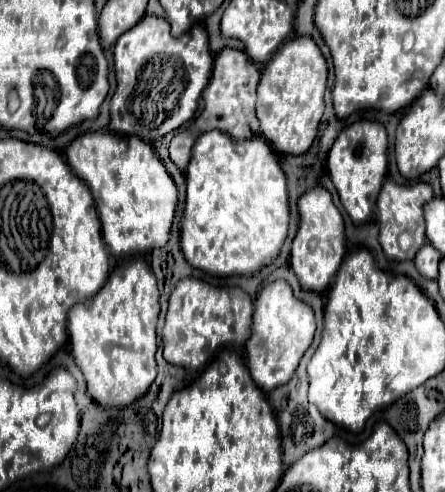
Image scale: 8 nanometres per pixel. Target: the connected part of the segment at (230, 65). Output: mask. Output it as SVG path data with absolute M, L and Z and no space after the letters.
M225 47L215 55L215 67L213 67L213 79L203 91L203 111L193 119L193 123L183 129L181 133L175 133L171 139L169 155L175 161L175 165L183 171L191 159L191 147L195 139L209 131L209 129L221 129L229 131L235 139L247 139L259 133L259 119L255 115L255 101L257 101L257 83L259 83L259 67L249 59L245 51Z

